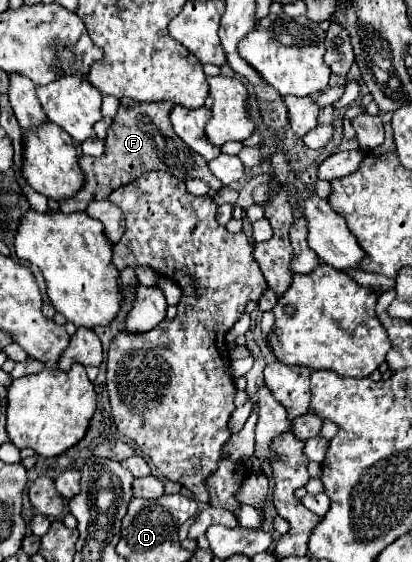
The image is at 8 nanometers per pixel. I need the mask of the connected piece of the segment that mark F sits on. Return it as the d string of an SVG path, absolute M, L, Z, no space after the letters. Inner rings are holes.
M120 100L118 114L108 128L106 136L106 154L102 158L82 158L80 168L86 172L86 184L84 188L64 202L60 202L60 210L64 214L72 212L84 212L90 200L102 200L108 198L110 192L116 188L122 188L134 180L138 180L142 174L150 170L164 170L176 176L178 180L190 180L198 178L204 180L212 190L220 190L222 184L212 176L208 162L198 156L194 150L190 150L172 130L170 124L170 112L172 112L170 100L166 102L154 102L154 104L138 104L134 100Z

